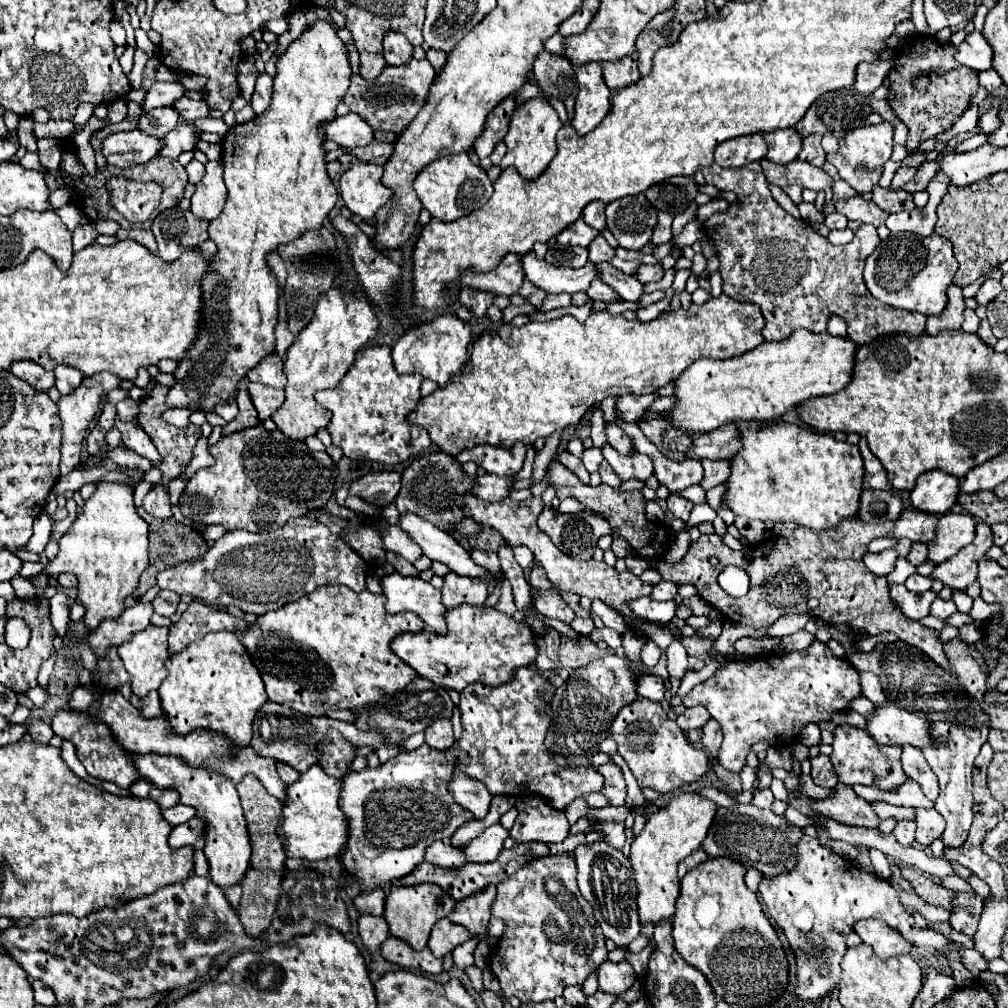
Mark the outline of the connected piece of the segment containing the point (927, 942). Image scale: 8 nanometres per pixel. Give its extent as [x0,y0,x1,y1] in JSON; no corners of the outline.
[757,835,949,1001]

